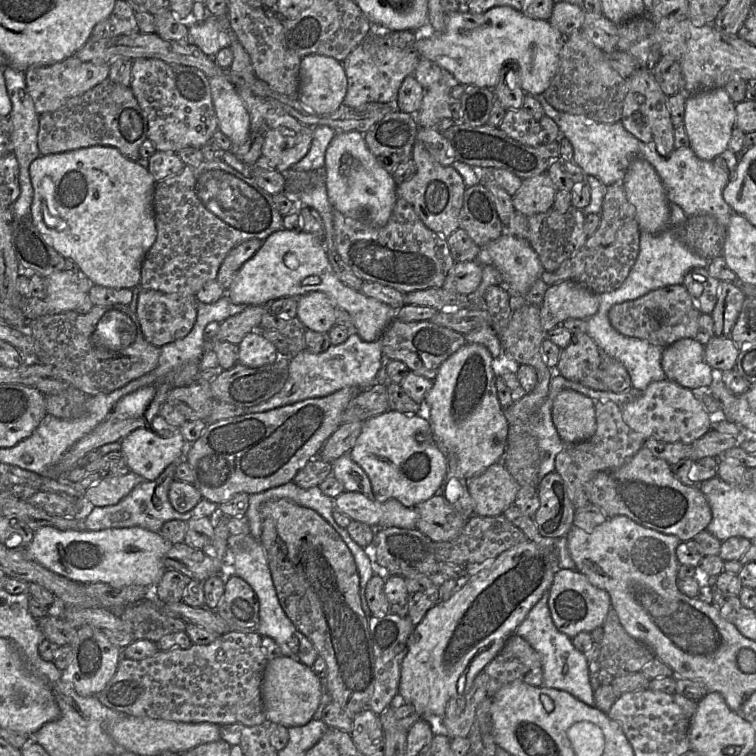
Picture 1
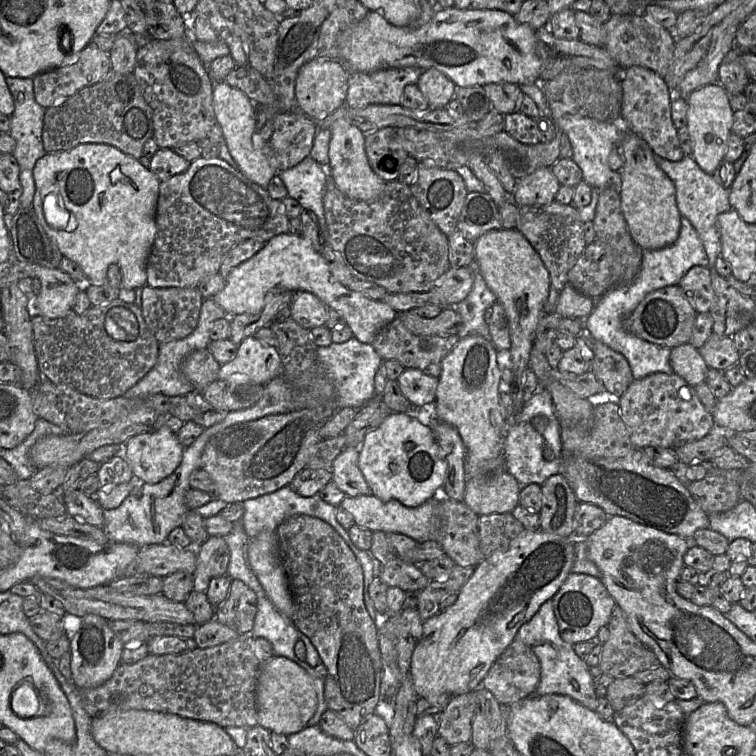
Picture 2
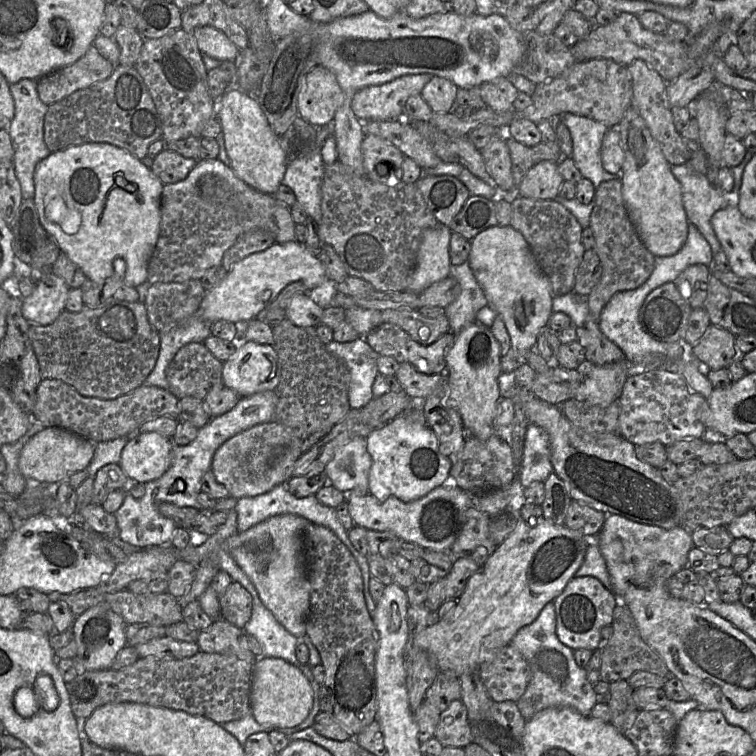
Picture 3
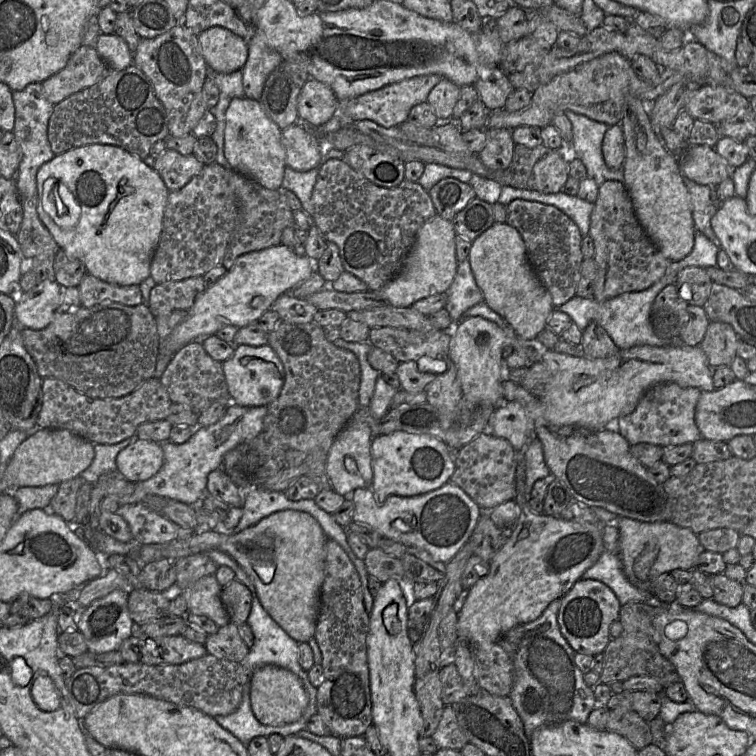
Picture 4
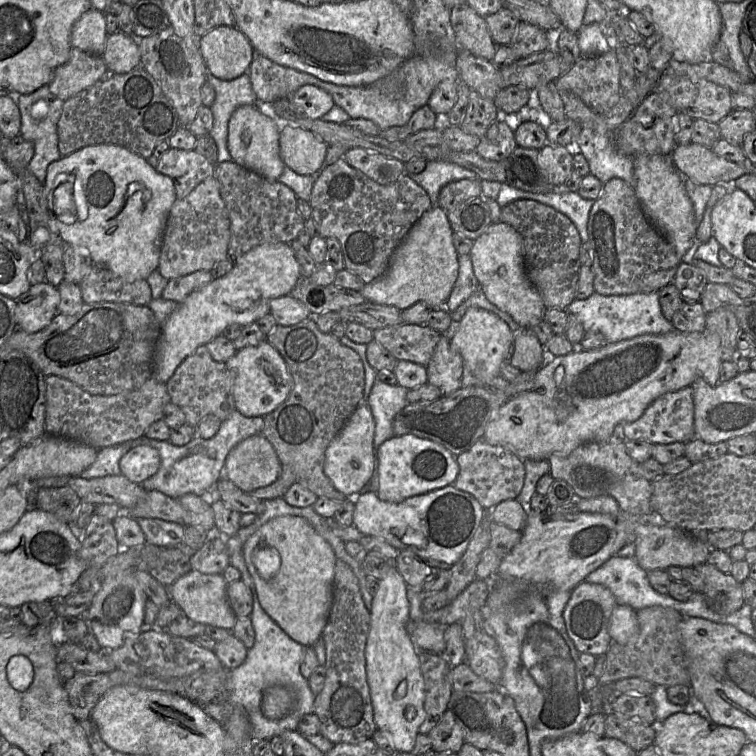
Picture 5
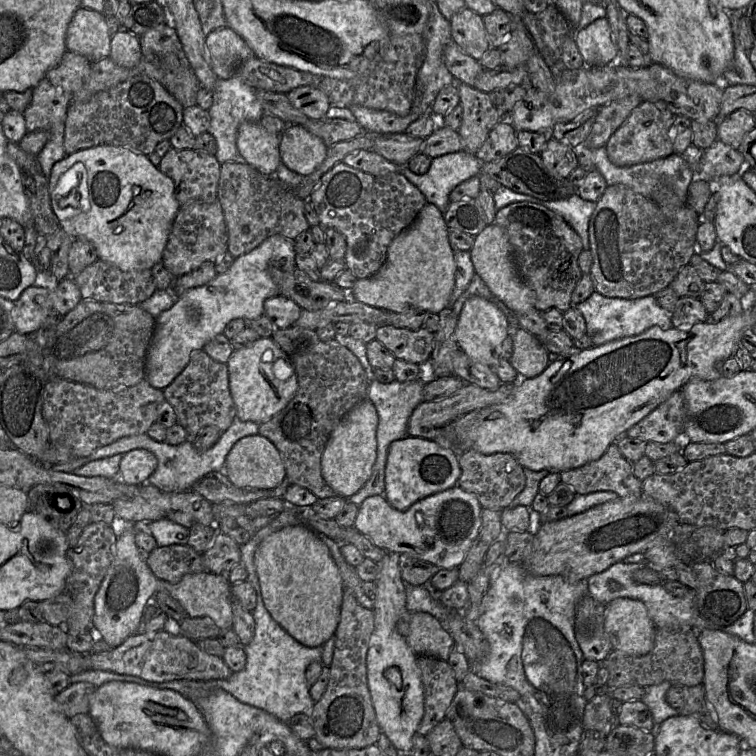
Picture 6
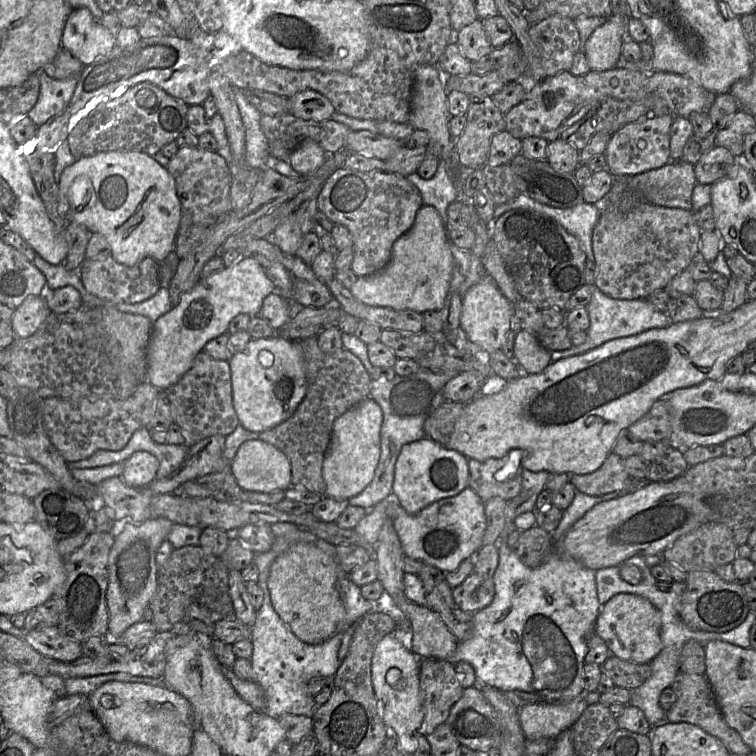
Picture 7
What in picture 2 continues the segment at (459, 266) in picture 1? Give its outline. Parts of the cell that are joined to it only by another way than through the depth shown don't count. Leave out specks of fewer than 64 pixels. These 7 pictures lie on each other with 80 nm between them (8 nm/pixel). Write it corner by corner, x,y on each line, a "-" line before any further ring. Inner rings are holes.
468,266
450,267
434,282
433,289
442,303
455,305
469,294
473,281
474,275

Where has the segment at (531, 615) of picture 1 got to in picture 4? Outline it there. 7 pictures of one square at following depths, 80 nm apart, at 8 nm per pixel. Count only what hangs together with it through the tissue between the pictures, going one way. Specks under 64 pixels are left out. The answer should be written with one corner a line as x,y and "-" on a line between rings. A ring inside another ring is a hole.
561,599
552,601
536,620
518,625
497,642
511,656
515,674
510,693
530,739
539,728
566,721
587,723
590,712
598,705
593,688
584,681
584,674
575,663
575,651
563,637
557,615

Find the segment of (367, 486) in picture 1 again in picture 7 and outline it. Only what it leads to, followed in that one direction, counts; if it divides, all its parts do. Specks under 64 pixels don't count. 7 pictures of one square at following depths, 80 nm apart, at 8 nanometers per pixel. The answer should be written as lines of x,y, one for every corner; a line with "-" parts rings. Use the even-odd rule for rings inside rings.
368,397
334,421
322,466
322,477
326,485
325,497
348,500
361,493
372,481
380,457
382,420
381,407

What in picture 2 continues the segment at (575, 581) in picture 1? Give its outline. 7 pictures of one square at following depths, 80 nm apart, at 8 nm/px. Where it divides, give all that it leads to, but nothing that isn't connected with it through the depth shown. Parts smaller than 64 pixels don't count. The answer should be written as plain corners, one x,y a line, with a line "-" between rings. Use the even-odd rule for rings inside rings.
572,572
551,600
560,636
571,645
594,641
599,629
608,625
616,605
599,578

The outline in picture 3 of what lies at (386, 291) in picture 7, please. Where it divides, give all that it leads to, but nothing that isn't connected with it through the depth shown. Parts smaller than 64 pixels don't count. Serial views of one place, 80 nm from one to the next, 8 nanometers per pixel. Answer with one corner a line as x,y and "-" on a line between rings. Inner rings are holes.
441,223
423,233
416,266
408,278
406,290
420,294
433,283
450,275
449,244
451,234
450,227

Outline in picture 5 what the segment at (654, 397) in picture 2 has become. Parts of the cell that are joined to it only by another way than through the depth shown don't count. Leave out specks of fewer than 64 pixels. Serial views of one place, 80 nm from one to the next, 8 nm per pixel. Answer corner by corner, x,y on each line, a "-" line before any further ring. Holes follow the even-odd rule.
690,386
668,392
655,399
637,420
624,423
625,440
643,440
651,444
687,443
695,438
693,389

